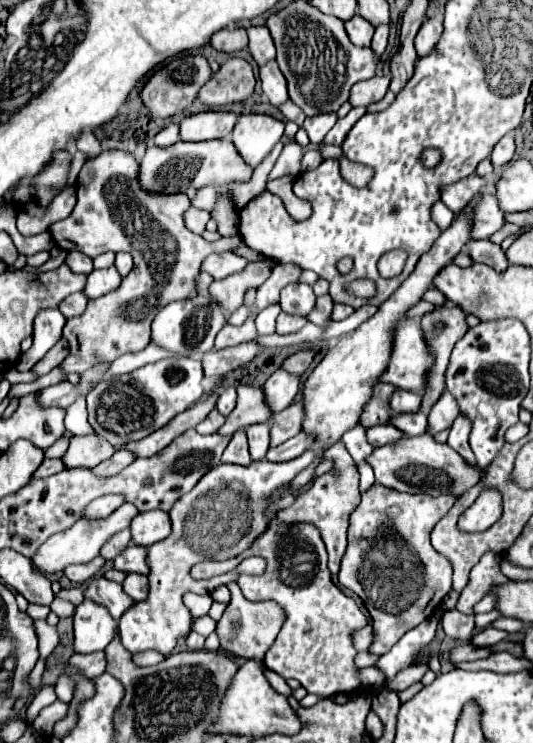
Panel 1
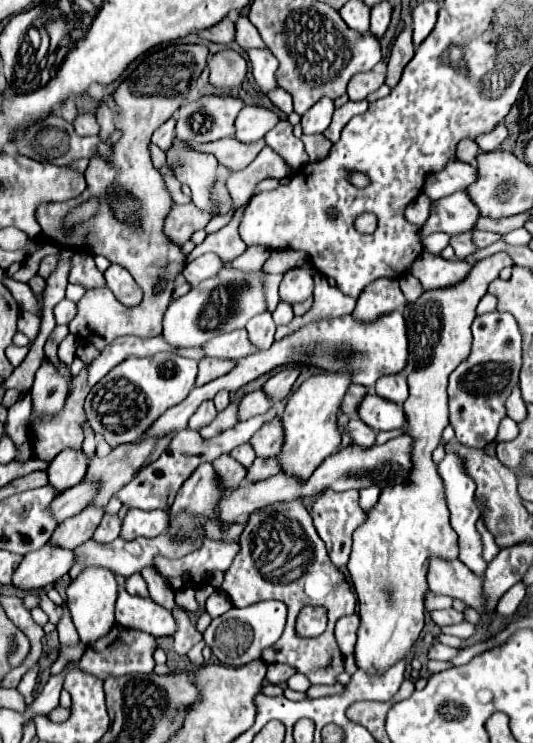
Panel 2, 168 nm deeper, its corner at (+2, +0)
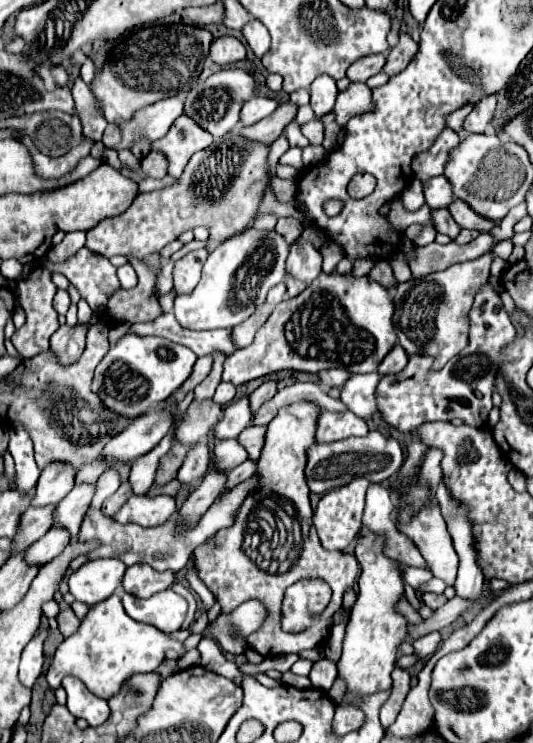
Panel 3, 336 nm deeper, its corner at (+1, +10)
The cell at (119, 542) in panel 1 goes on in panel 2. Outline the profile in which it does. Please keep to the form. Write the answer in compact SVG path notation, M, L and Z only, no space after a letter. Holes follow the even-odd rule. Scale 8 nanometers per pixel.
M104 514L100 526L96 528L96 532L94 532L94 536L92 536L92 540L94 540L94 542L104 542L104 544L108 544L108 542L116 540L118 536L120 536L120 518L118 518L118 516L108 516L108 514Z

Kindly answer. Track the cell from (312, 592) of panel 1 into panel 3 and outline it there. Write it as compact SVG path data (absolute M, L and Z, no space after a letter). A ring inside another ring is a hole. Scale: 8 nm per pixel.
M299 402L299 404L291 404L281 408L281 412L275 416L273 422L269 422L267 426L267 434L265 434L265 446L261 452L261 458L257 460L257 472L255 476L259 478L259 488L255 488L241 504L233 526L223 528L221 532L217 532L217 536L211 536L211 540L205 540L205 544L201 544L201 548L197 548L195 556L195 568L197 568L197 576L199 580L211 590L215 602L221 606L221 612L229 614L233 612L239 604L247 602L247 600L261 600L269 612L269 616L265 618L265 624L261 624L259 632L253 632L251 636L247 636L247 644L259 652L261 656L279 656L279 654L291 654L291 652L301 652L305 648L315 648L321 642L327 640L329 636L329 628L331 628L331 616L337 612L337 608L341 608L341 598L343 592L353 586L357 574L359 574L359 562L353 554L345 554L345 552L327 552L321 548L319 544L319 536L313 528L313 510L309 504L309 488L305 482L305 462L307 462L307 448L315 444L315 426L317 426L317 416L319 416L319 408L313 402ZM301 578L323 578L331 590L331 602L327 604L327 608L317 616L317 624L309 626L303 632L295 632L295 634L287 634L281 630L281 600L283 600L283 592L287 586L295 584Z

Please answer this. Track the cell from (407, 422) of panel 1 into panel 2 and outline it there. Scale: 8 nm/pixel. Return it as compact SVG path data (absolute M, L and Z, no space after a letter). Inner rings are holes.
M368 394L358 408L358 416L362 422L372 426L374 430L394 430L406 426L406 414L400 404L386 402L376 394Z

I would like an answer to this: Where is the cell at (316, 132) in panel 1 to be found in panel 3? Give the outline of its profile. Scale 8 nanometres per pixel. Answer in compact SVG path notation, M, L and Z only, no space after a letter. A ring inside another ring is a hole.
M325 74L317 76L317 80L311 84L309 92L311 92L311 108L313 108L317 118L333 110L335 98L339 94L335 80L331 76L325 76Z

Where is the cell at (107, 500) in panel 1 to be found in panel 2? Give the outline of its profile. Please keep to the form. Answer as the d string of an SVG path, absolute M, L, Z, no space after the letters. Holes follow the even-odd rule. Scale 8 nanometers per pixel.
M88 506L80 514L76 514L72 518L66 518L64 522L58 524L56 532L52 534L52 538L50 538L52 544L74 550L76 546L80 546L82 542L92 538L92 534L94 534L96 526L100 524L102 516L104 516L102 508Z

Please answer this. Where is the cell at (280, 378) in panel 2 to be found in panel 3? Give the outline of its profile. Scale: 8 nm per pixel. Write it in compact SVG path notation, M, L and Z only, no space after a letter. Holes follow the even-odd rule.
M269 380L269 382L265 382L265 384L261 384L251 396L249 396L249 406L251 406L251 416L255 416L255 412L257 412L257 408L261 408L261 404L263 402L267 402L273 394L277 392L277 382L273 382L273 380Z

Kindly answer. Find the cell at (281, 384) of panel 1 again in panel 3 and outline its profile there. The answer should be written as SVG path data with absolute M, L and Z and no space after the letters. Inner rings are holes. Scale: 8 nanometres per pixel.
M241 398L237 402L231 402L225 408L223 418L217 422L217 428L213 432L215 440L231 440L237 438L245 426L249 426L251 414L249 414L249 400Z

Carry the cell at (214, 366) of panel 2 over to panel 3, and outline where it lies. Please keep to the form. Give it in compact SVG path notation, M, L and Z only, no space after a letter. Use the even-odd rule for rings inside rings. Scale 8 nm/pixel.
M203 356L203 358L197 358L197 364L195 364L195 368L193 368L193 372L191 372L191 376L189 376L189 380L179 388L179 392L181 394L187 394L187 392L191 392L207 374L209 374L209 370L211 370L211 356Z

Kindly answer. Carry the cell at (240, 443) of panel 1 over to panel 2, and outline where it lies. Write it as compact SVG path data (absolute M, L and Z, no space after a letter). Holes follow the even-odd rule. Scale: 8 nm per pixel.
M222 454L220 458L216 458L216 462L212 462L216 474L220 476L220 482L224 488L234 490L244 478L246 478L246 468L240 466L240 462L236 462L230 454Z

